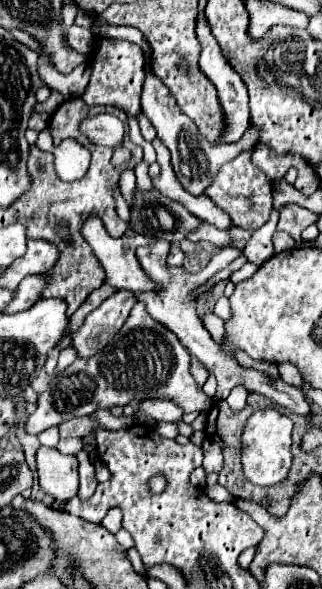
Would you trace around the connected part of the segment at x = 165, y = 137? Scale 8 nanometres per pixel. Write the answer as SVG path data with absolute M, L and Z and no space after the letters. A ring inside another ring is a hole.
M152 71L146 73L146 81L144 81L144 87L142 87L142 113L152 121L152 125L156 127L158 131L158 139L168 147L170 151L170 161L172 161L172 169L180 181L180 185L192 193L192 195L202 195L204 189L210 185L210 181L214 179L214 175L218 173L218 169L232 161L236 155L240 155L240 151L246 151L248 147L252 147L252 139L256 139L256 135L252 135L252 127L244 133L244 139L240 139L240 143L232 143L232 145L216 145L216 143L210 143L206 141L200 133L198 133L198 127L178 109L176 105L176 99L172 97L172 93L168 91L168 87L156 79L156 75L152 75ZM182 161L188 161L188 163L194 163L194 169L192 169L192 177L184 177L180 173L180 163ZM198 163L208 163L208 171L206 173L198 173Z

